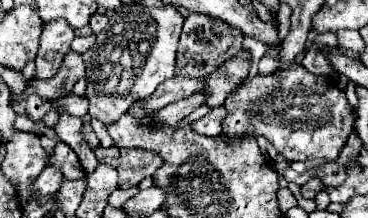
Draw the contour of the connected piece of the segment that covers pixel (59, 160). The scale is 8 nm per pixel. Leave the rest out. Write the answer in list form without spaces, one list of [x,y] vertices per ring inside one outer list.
[[[58,142],[54,146],[54,152],[52,152],[52,156],[48,156],[46,164],[56,166],[64,174],[66,180],[78,180],[78,178],[82,178],[82,170],[78,168],[78,156],[64,142]]]

